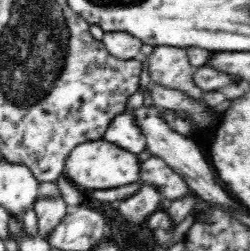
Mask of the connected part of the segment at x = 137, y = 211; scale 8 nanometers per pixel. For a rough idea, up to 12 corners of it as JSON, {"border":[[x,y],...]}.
{"border":[[141,182],[115,206],[124,221],[140,225],[161,209],[158,187]]}

